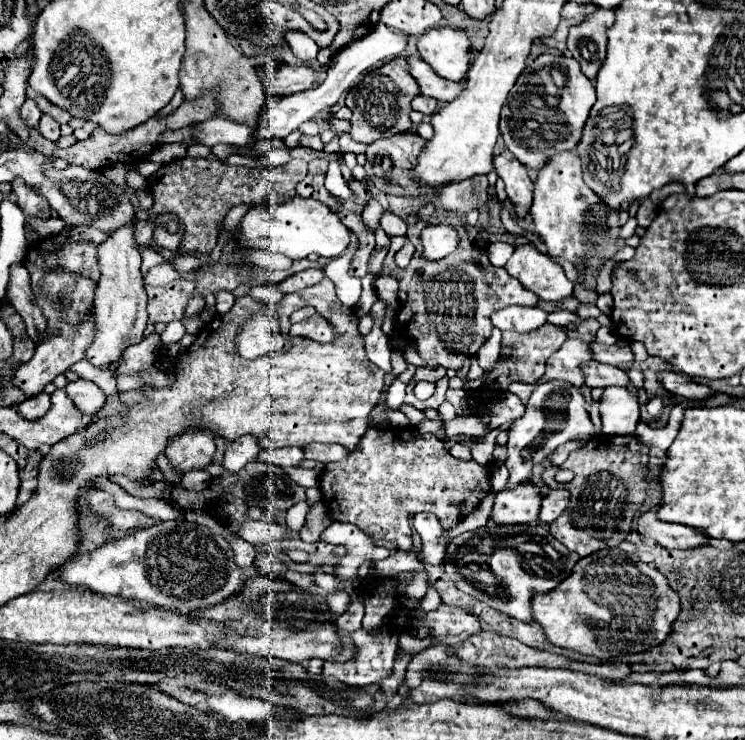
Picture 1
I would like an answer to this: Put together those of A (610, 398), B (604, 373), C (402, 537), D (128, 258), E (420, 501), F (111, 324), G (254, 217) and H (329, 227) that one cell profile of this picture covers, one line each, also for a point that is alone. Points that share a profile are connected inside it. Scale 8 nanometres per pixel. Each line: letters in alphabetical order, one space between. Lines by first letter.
A
B
C E
D F
G H

